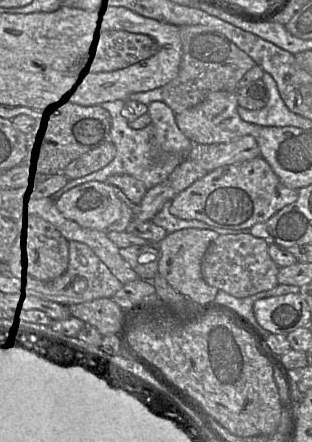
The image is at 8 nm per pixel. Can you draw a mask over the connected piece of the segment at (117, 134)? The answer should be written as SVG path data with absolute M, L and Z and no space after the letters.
M126 100L107 102L100 106L111 114L111 140L117 149L117 155L115 159L103 169L81 178L71 179L68 182L69 189L73 189L76 186L90 181L106 182L111 176L126 174L142 181L146 189L149 190L165 181L174 169L185 159L185 154L167 154L153 146L153 123L140 130L131 128L130 122L122 115L122 110L127 106Z

